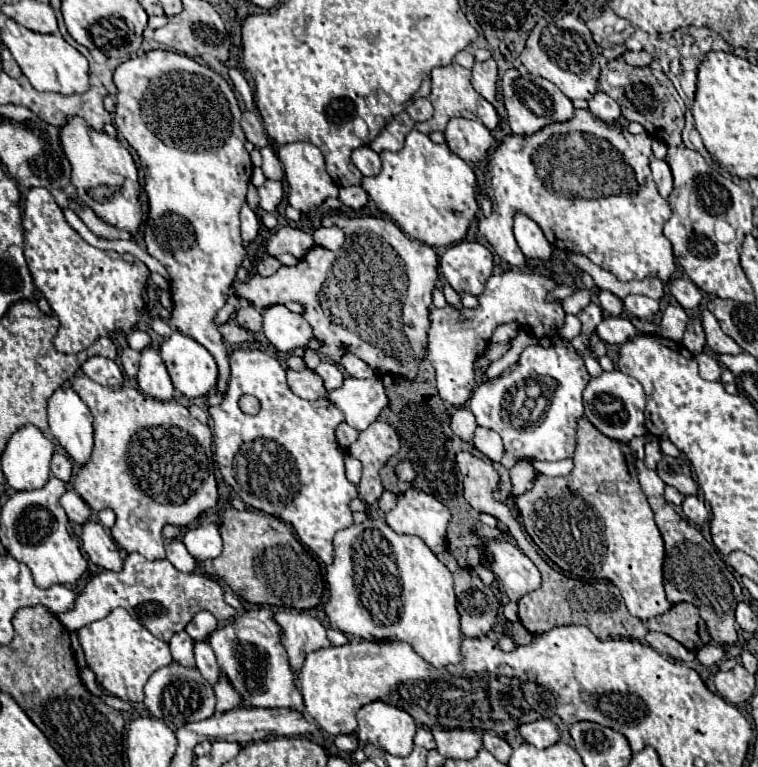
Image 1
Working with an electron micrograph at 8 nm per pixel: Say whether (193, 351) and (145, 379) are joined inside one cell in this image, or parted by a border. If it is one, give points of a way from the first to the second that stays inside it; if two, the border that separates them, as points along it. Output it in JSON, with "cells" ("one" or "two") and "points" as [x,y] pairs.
{"cells":"two","points":[[159,350],[161,358],[163,358],[165,366],[167,367],[167,372],[169,372],[169,376],[173,381],[174,387],[176,388],[177,394]]}

